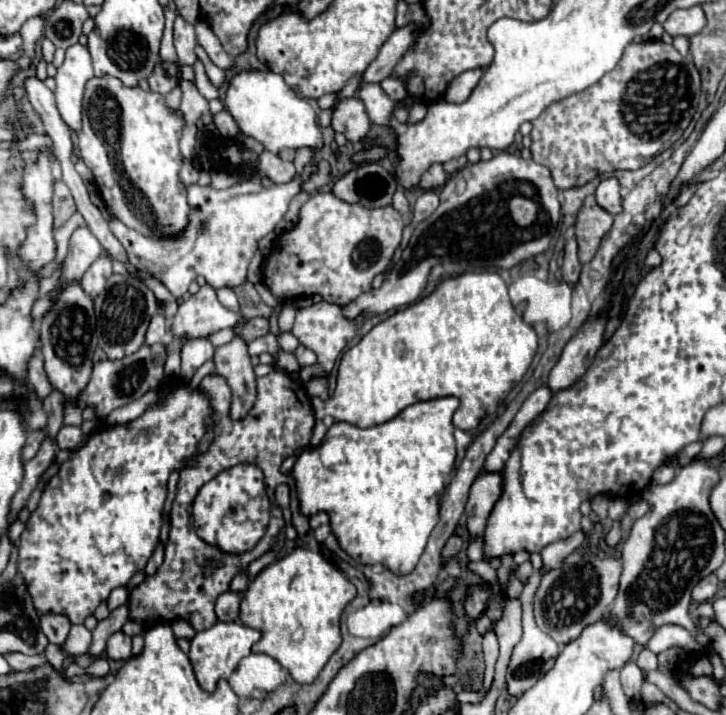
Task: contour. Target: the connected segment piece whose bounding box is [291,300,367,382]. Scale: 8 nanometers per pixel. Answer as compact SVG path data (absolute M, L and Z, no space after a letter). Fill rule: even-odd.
M325 300L317 302L317 304L309 306L309 308L301 308L301 310L297 310L295 326L293 326L291 332L295 334L295 338L299 340L299 344L311 348L311 350L317 354L317 364L299 370L301 380L307 382L307 380L313 378L313 376L329 374L331 368L333 368L333 364L335 364L335 360L337 360L337 356L339 356L341 350L347 346L347 342L359 332L359 328L361 328L361 324L365 322L365 318L367 318L367 316L361 314L361 316L349 320L349 318L343 316L343 306L333 306L333 304L325 302Z

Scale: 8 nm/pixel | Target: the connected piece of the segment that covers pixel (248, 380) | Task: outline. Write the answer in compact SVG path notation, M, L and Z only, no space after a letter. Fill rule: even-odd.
M233 338L229 344L217 348L213 360L215 360L215 372L229 382L233 394L229 416L233 420L245 418L245 414L249 414L257 398L255 372L251 358L247 354L247 344L241 338Z

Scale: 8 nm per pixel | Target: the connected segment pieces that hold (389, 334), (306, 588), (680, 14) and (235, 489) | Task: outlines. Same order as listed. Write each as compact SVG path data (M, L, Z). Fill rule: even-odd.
M465 272L461 276L443 280L433 294L405 310L395 312L369 330L353 348L343 354L337 374L337 388L331 400L324 402L324 410L316 411L316 399L311 399L311 405L318 420L331 416L337 422L349 422L353 426L377 426L389 418L395 418L413 402L455 396L461 400L461 406L454 413L454 427L473 430L479 426L485 414L497 410L499 402L525 376L535 352L537 334L515 312L505 280L495 272Z
M295 548L285 558L269 564L263 572L259 572L251 582L241 602L241 622L249 628L255 628L261 632L261 640L253 646L253 652L263 652L275 658L295 682L299 684L311 684L317 674L323 670L331 654L341 646L341 614L345 606L355 598L357 590L349 578L319 550Z
M693 6L689 10L675 10L663 24L665 32L675 36L695 36L707 24L705 12L701 6Z
M237 464L229 468L227 472L217 474L213 480L205 482L199 488L192 506L193 527L197 536L205 540L207 544L219 546L223 552L229 552L229 554L241 554L241 552L251 550L261 540L269 524L269 498L263 484L263 472L249 472L249 470L251 468L245 464Z

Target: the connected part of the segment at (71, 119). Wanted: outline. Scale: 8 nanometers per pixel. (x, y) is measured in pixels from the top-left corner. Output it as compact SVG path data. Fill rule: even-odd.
M69 46L65 50L65 62L57 68L55 100L65 124L77 132L81 130L81 100L89 78L93 78L93 66L87 46Z

